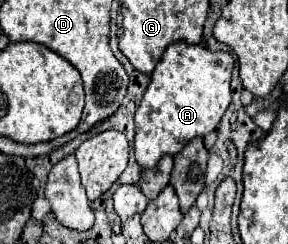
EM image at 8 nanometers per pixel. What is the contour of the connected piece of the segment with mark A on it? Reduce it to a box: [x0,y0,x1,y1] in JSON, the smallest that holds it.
[135,42,235,168]

